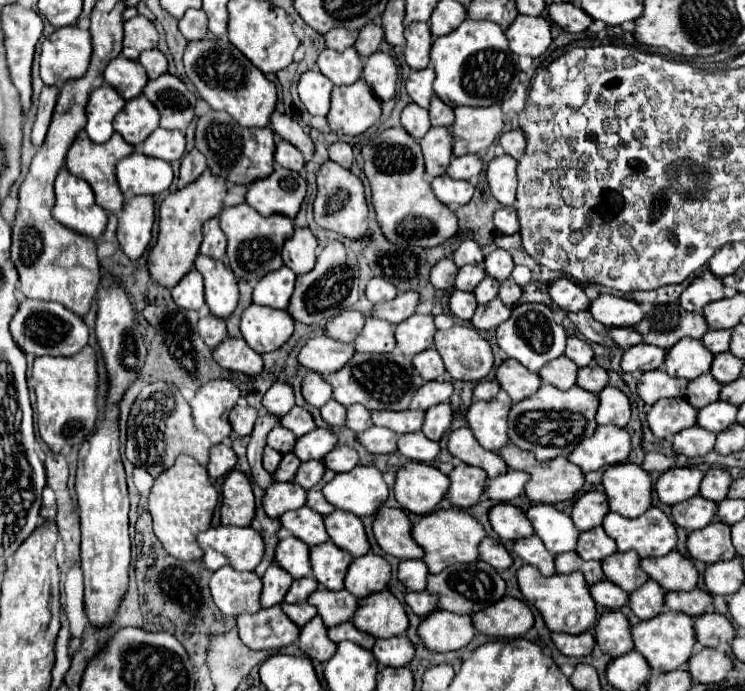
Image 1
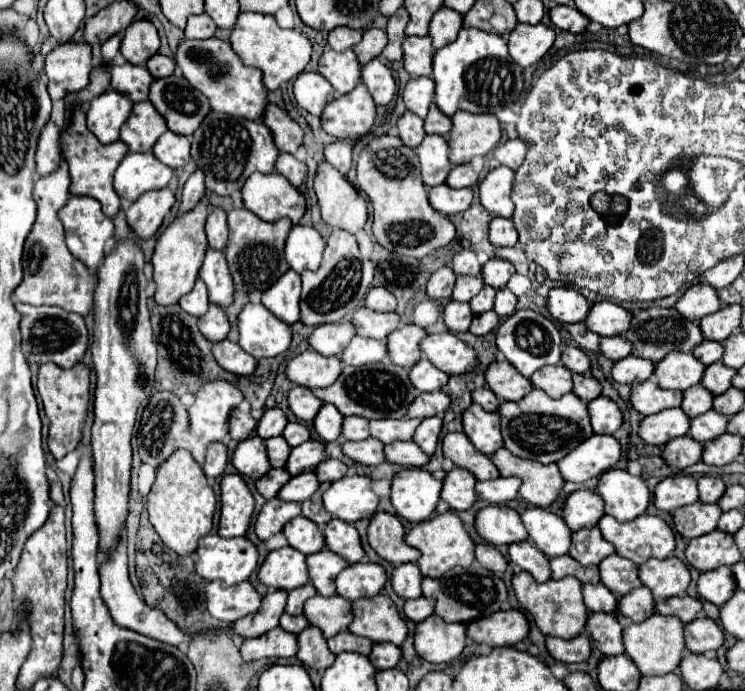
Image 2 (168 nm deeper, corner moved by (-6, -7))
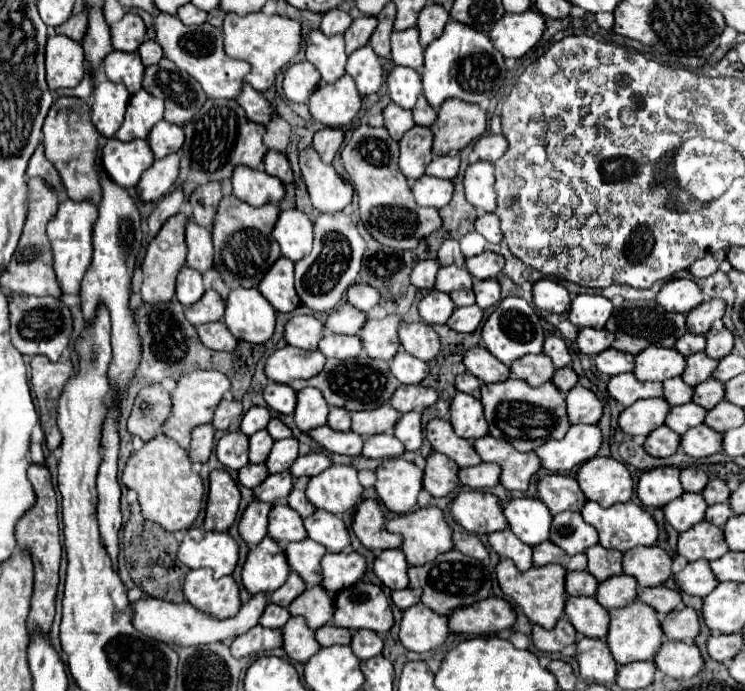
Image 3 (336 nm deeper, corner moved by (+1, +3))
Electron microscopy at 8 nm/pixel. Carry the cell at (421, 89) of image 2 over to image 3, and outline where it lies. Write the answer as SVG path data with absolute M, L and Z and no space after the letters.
M394 66L386 78L388 84L388 94L392 98L392 102L396 102L398 106L410 110L416 104L416 98L422 92L422 80L420 74L414 68L406 68L406 66Z

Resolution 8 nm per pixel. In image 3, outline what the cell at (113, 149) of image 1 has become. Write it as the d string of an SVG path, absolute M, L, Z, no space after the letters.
M66 96L56 98L48 116L46 116L42 134L44 134L42 136L44 154L58 170L68 198L74 202L88 200L92 204L98 204L102 198L102 190L100 190L94 160L98 160L100 134L94 128L94 124L90 122L90 106L80 98L66 98Z

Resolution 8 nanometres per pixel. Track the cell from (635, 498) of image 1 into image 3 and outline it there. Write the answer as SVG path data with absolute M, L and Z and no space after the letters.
M604 456L586 460L586 464L576 472L576 480L584 496L592 502L598 502L600 506L628 502L634 490L628 468L622 462Z

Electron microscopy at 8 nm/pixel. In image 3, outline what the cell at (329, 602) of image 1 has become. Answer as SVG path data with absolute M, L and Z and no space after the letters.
M316 586L302 592L302 596L298 596L288 606L288 612L292 616L304 616L308 628L316 630L332 620L334 608L332 608L332 598L326 594L326 590L322 590L322 586Z

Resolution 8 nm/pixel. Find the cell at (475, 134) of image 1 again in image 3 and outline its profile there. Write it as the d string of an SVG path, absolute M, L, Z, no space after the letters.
M450 98L442 104L442 108L438 110L438 118L436 122L430 126L432 134L434 134L434 144L432 144L432 152L436 156L444 156L444 154L456 154L462 148L466 148L472 140L480 138L486 132L486 112L476 106L476 104L468 104L456 98Z

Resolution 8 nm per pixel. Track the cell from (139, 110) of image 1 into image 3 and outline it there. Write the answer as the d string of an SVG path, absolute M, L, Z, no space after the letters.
M140 90L132 94L128 108L126 108L126 118L116 132L118 140L134 140L134 138L146 138L148 132L156 122L162 120L164 114L164 104L162 100L150 96L148 92Z

